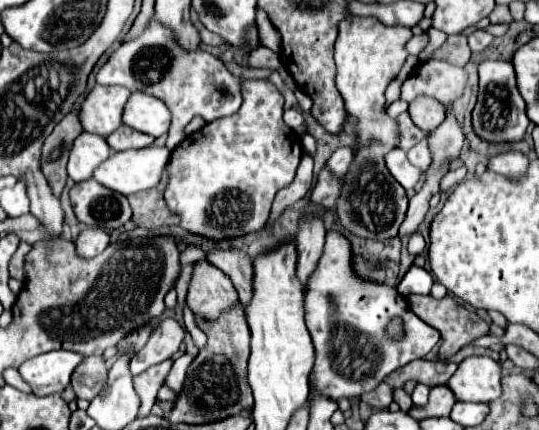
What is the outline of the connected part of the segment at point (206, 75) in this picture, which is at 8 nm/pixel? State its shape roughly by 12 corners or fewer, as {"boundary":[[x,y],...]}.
{"boundary":[[155,17],[97,73],[161,99],[173,151],[183,129],[237,113],[241,79],[183,51]]}

